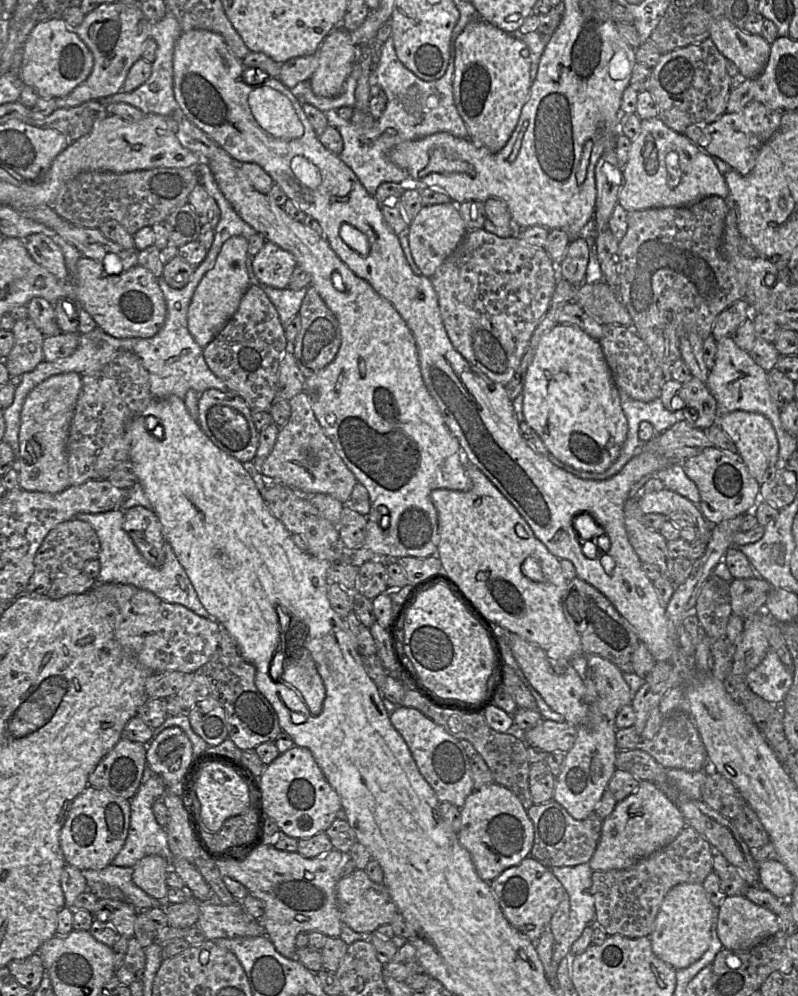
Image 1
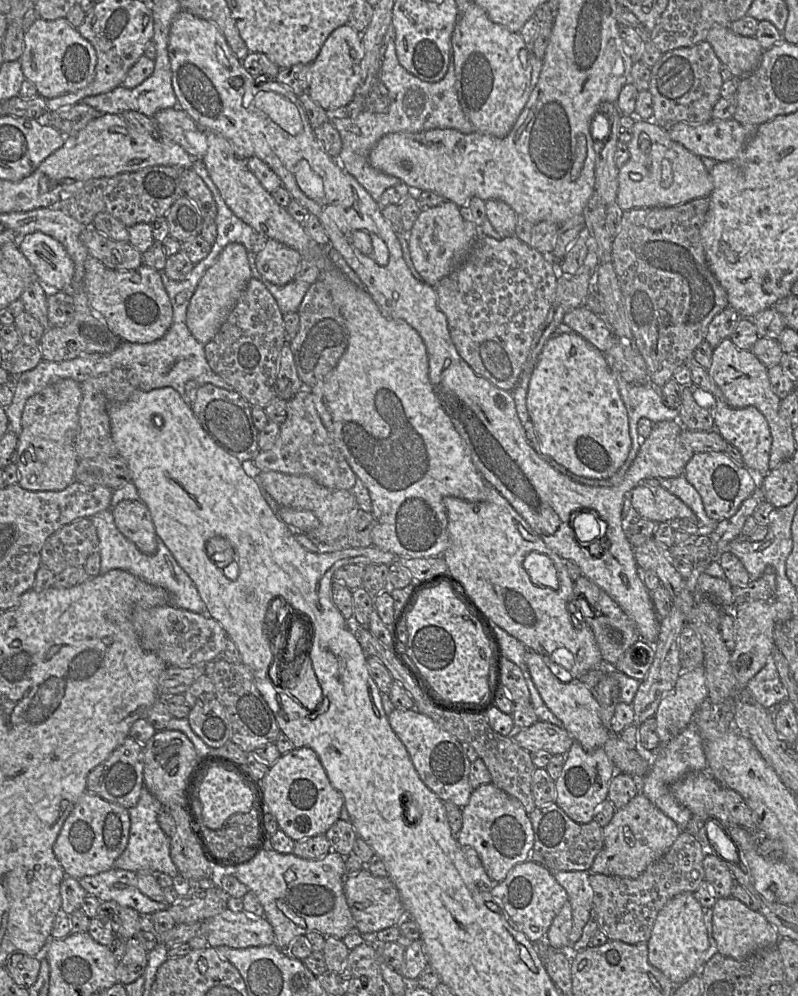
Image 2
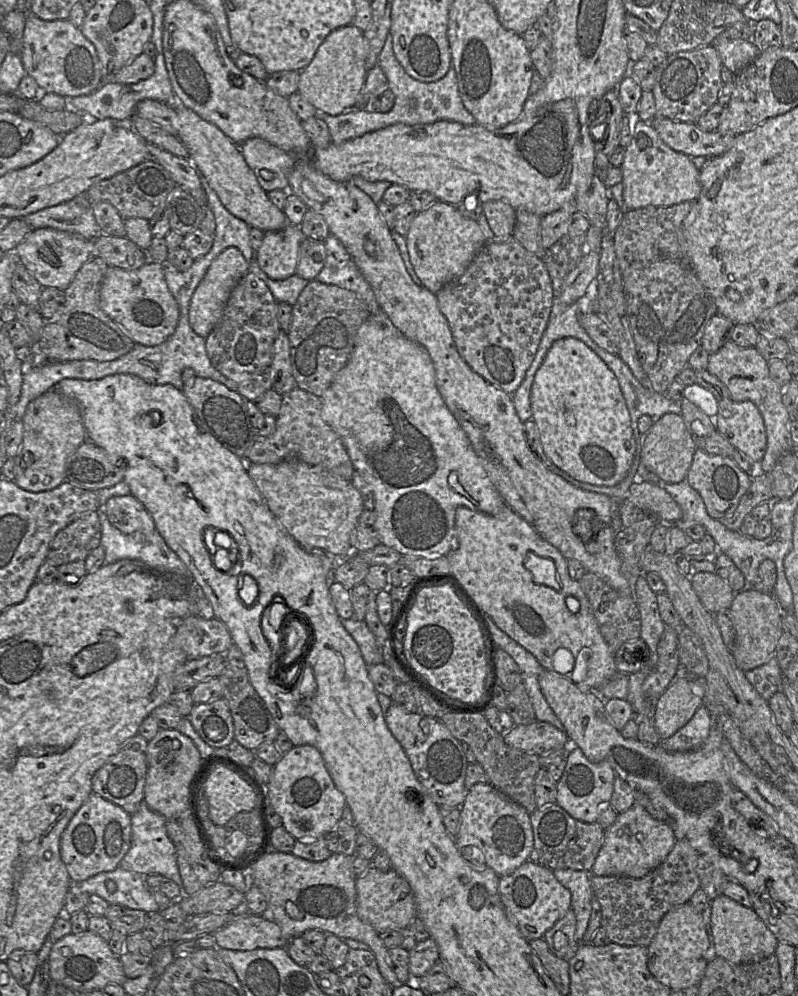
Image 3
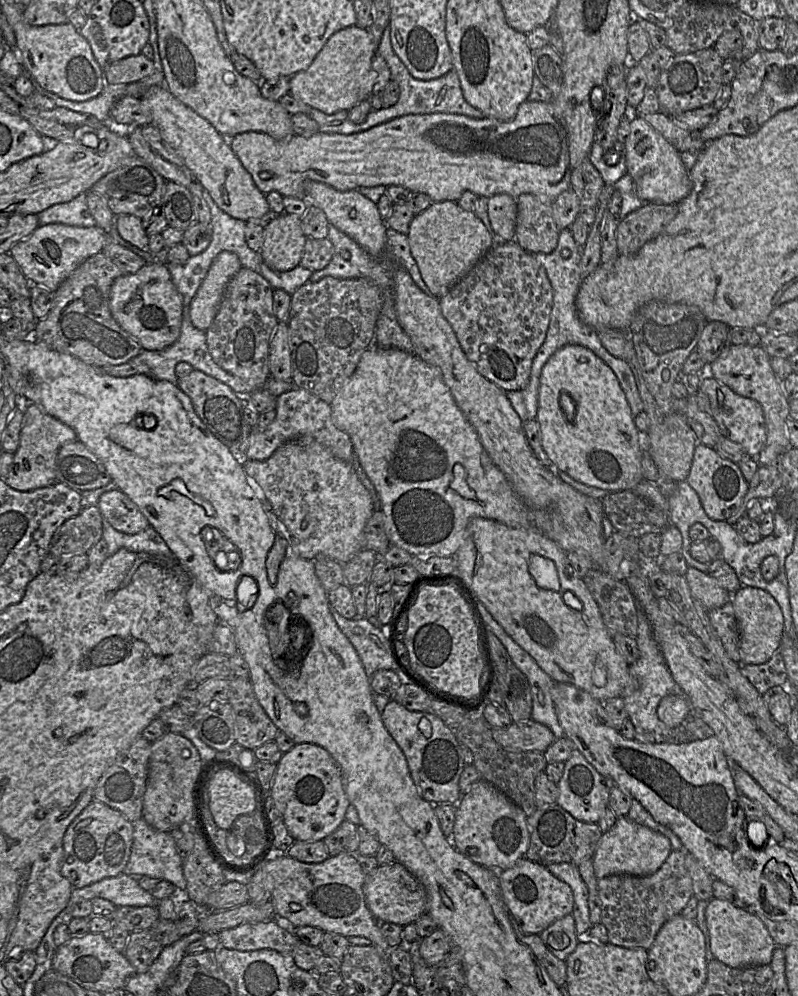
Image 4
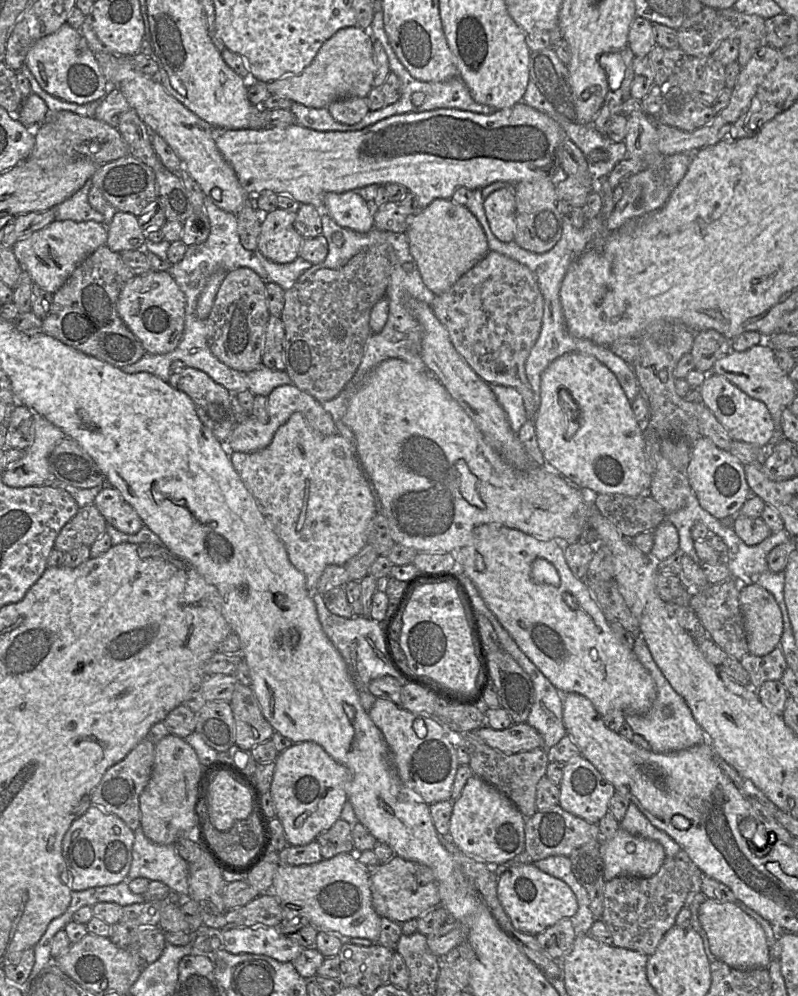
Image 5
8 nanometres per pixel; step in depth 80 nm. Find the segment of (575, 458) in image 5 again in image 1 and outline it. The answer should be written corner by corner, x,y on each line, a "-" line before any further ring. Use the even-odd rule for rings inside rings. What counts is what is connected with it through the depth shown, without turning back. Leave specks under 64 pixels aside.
556,324
545,333
535,350
522,389
525,421
539,435
548,452
578,470
601,473
620,454
628,432
620,392
613,380
599,340
572,324

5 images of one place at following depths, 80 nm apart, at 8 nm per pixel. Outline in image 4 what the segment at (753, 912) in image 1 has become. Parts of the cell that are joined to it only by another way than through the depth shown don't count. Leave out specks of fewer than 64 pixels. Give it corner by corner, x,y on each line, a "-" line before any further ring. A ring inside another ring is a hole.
713,898
705,911
712,955
731,968
762,966
771,963
776,945
763,922
746,909
736,907
727,900

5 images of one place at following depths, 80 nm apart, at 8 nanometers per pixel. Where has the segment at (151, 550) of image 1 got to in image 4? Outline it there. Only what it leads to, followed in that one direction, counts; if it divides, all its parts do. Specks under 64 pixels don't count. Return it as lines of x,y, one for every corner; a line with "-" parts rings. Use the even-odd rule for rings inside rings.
119,489
103,493
97,507
102,517
117,531
132,535
150,526
138,506

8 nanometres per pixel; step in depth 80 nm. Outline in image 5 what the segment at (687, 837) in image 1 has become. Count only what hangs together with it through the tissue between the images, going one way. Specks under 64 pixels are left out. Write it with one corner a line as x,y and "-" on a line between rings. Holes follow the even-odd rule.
666,858
659,871
650,878
619,876
606,881
604,889
603,913
601,919
612,935
613,946
651,956
664,935
675,925
678,913
684,907
689,895
685,888
674,858

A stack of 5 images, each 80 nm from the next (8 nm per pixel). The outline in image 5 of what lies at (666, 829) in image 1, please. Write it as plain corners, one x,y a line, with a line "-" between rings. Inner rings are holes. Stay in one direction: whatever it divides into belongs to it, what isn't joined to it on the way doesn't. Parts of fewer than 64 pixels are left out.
621,828
613,837
602,839
600,852
605,881
619,876
650,878
666,859
659,842
633,836

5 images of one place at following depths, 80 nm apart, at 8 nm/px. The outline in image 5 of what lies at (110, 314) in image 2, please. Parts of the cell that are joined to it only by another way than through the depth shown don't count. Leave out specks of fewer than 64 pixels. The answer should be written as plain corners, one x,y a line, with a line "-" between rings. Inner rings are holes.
151,270
135,275
121,289
117,311
126,326
141,341
146,353
165,354
179,344
185,321
186,299
169,271

